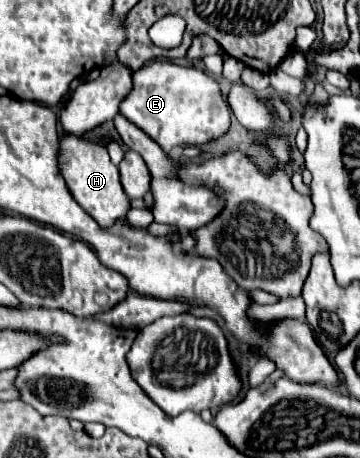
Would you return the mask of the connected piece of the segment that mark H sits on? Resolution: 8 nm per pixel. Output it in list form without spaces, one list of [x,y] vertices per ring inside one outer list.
[[[65,135],[61,139],[61,173],[65,177],[65,183],[69,191],[73,193],[75,201],[101,225],[111,227],[117,219],[125,217],[131,209],[131,201],[125,195],[121,183],[119,183],[119,169],[111,163],[107,149],[99,143],[89,143],[81,137]]]

